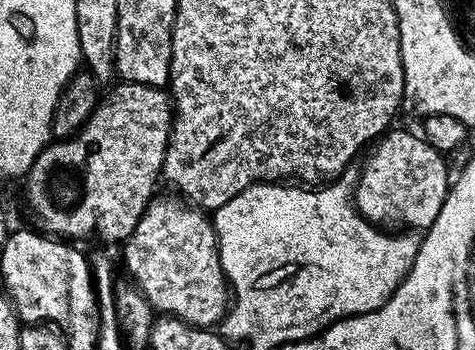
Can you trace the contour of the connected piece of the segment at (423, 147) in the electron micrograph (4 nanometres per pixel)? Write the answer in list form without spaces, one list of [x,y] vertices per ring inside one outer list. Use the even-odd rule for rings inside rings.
[[[396,129],[390,130],[388,133],[381,136],[376,140],[375,146],[372,148],[373,152],[369,155],[369,160],[365,163],[365,168],[361,171],[361,176],[358,174],[355,179],[355,206],[368,223],[376,223],[378,225],[384,225],[386,228],[393,229],[397,223],[397,219],[409,229],[428,229],[439,217],[439,213],[443,209],[445,204],[445,196],[448,195],[451,186],[451,175],[449,179],[449,167],[445,164],[446,156],[442,152],[437,151],[431,146],[429,142],[425,140],[420,134],[412,135],[409,131],[396,131]]]

